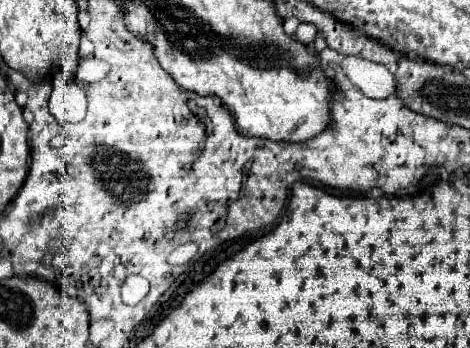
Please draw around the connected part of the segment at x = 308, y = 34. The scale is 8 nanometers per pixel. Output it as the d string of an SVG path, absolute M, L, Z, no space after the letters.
M300 23L298 25L298 31L296 31L296 37L306 43L306 45L312 45L314 43L314 35L316 35L316 27L308 25L308 23Z

